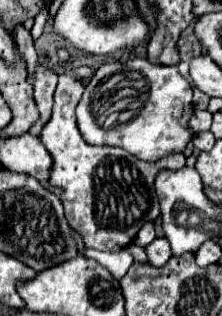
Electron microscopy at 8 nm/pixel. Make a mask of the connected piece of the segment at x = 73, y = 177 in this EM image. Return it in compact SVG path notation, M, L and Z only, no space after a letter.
M67 74L59 76L53 96L53 114L39 134L43 146L53 158L49 184L65 190L61 198L67 222L83 236L87 248L119 252L133 242L135 234L145 222L153 222L159 216L159 202L153 188L155 174L161 168L183 168L185 156L181 152L173 152L163 160L155 160L155 164L147 164L123 148L87 144L75 124L75 106L81 100L81 94L83 84L77 78Z

